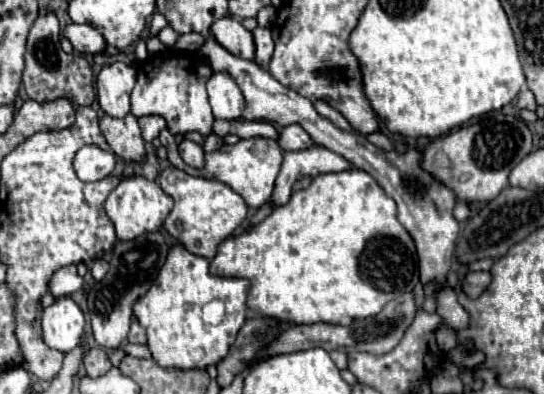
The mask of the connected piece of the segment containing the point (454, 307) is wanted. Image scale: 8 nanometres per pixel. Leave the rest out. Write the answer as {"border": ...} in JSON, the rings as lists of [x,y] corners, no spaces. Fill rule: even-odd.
{"border":[[[207,38],[205,44],[199,48],[199,52],[207,58],[207,62],[211,64],[213,72],[229,72],[237,86],[241,88],[243,96],[245,96],[245,110],[241,114],[243,122],[253,122],[253,120],[267,120],[279,126],[289,126],[289,124],[301,124],[309,136],[313,138],[315,144],[347,158],[353,166],[365,170],[367,174],[371,174],[379,186],[383,186],[385,194],[391,196],[397,202],[397,216],[399,222],[405,226],[405,230],[411,234],[415,248],[417,248],[417,256],[419,256],[419,274],[421,274],[421,282],[427,284],[431,280],[437,280],[439,284],[439,292],[437,292],[437,312],[443,318],[445,326],[451,326],[455,330],[467,328],[469,326],[469,314],[465,312],[465,308],[457,302],[457,296],[451,288],[443,286],[445,274],[451,268],[451,260],[453,260],[453,252],[455,252],[455,240],[457,240],[457,232],[459,232],[459,222],[453,216],[453,206],[457,202],[455,194],[451,188],[443,186],[441,182],[435,180],[433,174],[425,172],[421,168],[421,154],[423,150],[419,148],[409,148],[407,152],[383,152],[377,146],[373,146],[371,142],[367,142],[367,138],[359,132],[345,132],[341,128],[337,128],[335,124],[331,124],[327,118],[319,116],[313,108],[313,104],[295,94],[293,90],[285,88],[283,84],[279,84],[275,78],[271,78],[271,74],[267,70],[263,70],[257,62],[253,60],[245,60],[245,58],[237,58],[233,54],[229,54],[223,46],[219,46],[213,38]]]}

